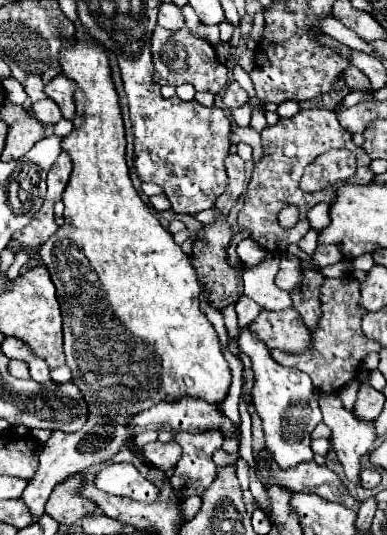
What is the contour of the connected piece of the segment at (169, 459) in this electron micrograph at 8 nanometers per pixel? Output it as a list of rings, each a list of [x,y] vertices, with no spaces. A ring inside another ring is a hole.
[[[134,438],[129,441],[129,447],[135,447],[145,453],[147,461],[151,461],[155,467],[159,467],[161,471],[167,471],[171,467],[177,465],[177,461],[181,459],[181,445],[175,443],[175,441],[169,441],[169,443],[161,443],[161,441],[155,441],[155,443],[149,443],[145,447],[139,447],[135,445]]]

